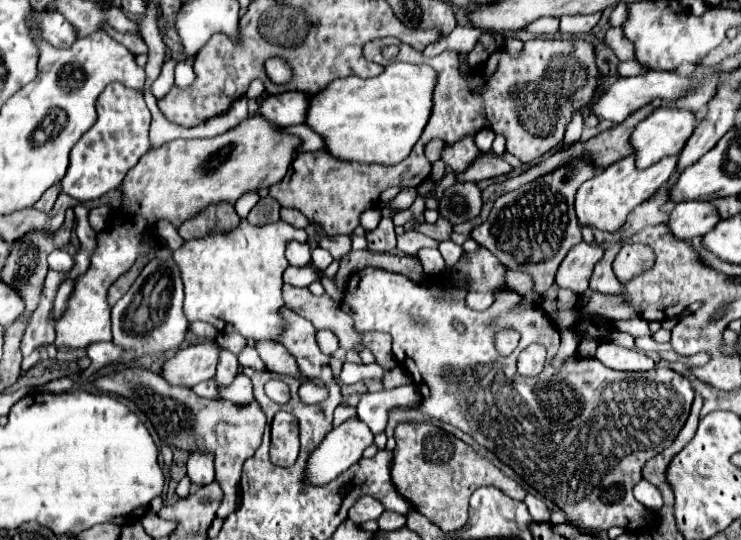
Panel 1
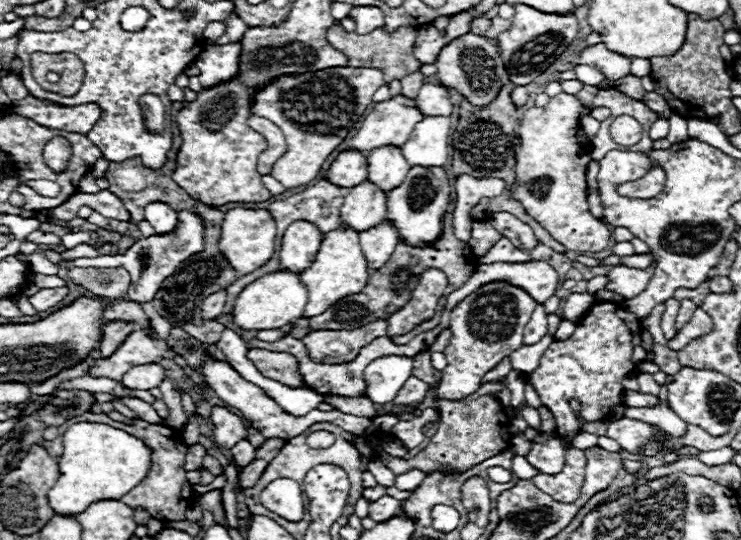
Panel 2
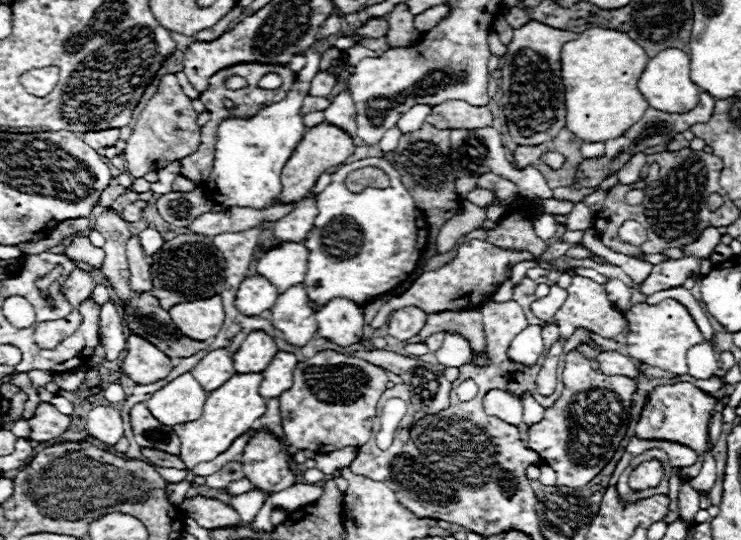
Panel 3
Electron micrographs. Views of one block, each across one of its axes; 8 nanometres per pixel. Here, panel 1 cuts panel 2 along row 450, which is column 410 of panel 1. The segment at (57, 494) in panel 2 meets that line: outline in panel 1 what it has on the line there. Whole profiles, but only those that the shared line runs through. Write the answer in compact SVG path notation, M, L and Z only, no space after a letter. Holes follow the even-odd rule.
M392 62L376 78L334 80L324 92L312 96L306 124L324 136L326 150L340 160L398 164L410 154L428 124L436 78L436 70L426 64Z

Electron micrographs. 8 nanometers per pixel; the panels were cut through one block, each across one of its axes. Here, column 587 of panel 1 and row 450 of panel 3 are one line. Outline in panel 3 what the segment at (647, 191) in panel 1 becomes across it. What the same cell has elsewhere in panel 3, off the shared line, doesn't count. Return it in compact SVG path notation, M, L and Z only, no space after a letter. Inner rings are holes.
M246 372L234 374L226 384L212 390L208 402L204 404L204 412L198 420L174 426L176 434L180 434L180 458L188 468L194 468L200 462L214 460L218 454L230 448L230 444L242 436L244 432L252 430L256 420L266 412L266 400L260 398L260 382L264 380L262 372Z

